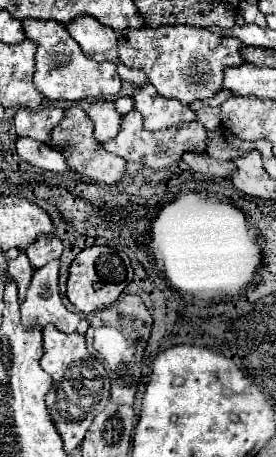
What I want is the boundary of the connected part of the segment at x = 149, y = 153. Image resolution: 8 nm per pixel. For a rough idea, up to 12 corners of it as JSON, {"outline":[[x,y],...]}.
{"outline":[[137,111],[103,147],[155,171],[205,153],[207,131],[183,123],[149,131]]}

